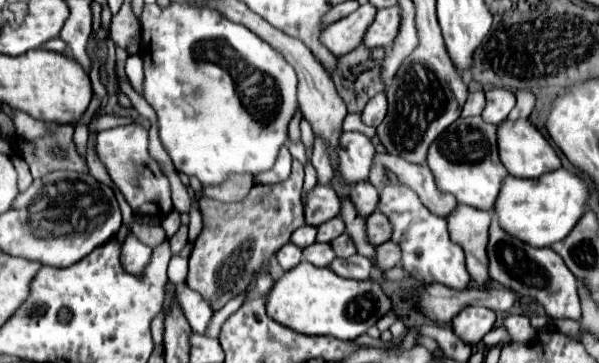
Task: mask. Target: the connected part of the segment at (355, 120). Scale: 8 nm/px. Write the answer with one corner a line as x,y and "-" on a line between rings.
348,113
347,119
343,121
343,131
361,131
363,135
367,135
371,139
371,135
375,135
375,129
373,127
367,127
365,123
361,123
361,115
357,113

